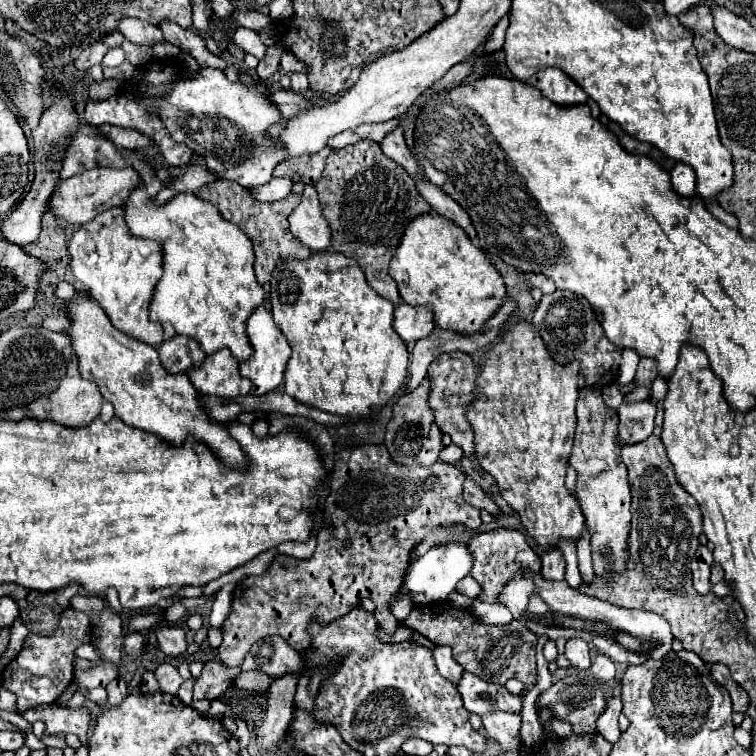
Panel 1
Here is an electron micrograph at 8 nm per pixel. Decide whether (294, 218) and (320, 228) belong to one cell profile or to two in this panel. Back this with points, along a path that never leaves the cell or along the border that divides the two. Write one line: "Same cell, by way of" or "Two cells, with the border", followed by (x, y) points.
Same cell, by way of (308, 222)

